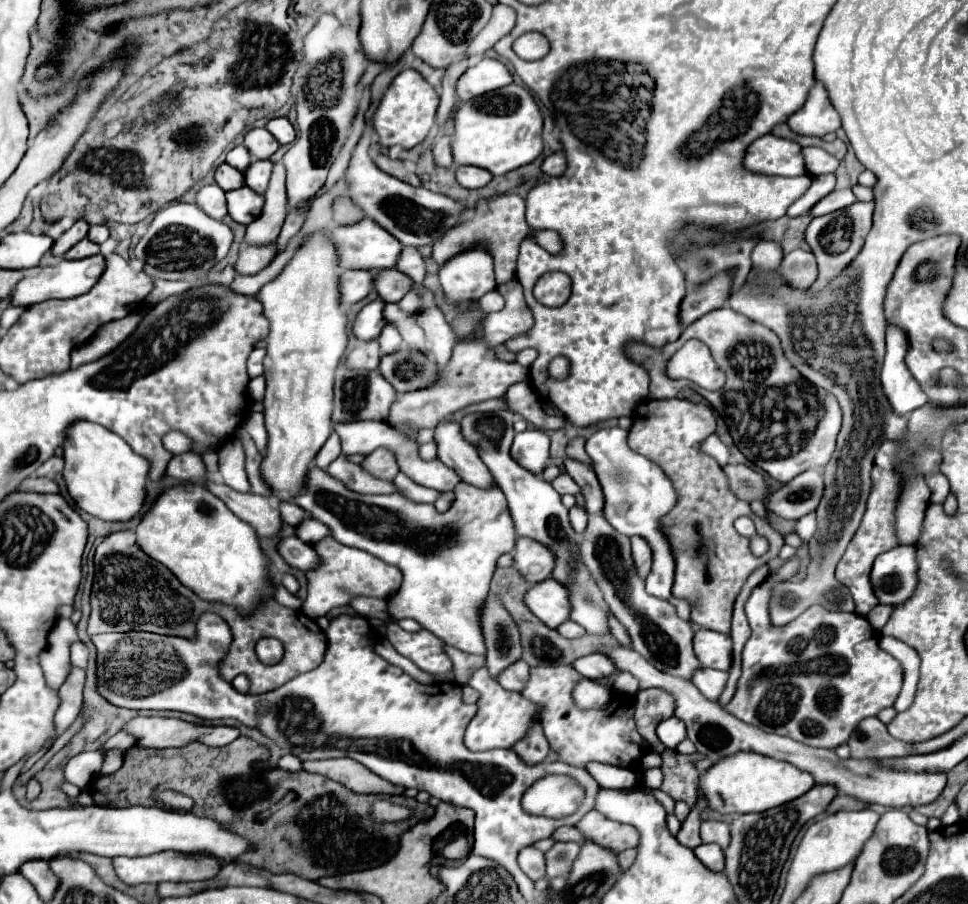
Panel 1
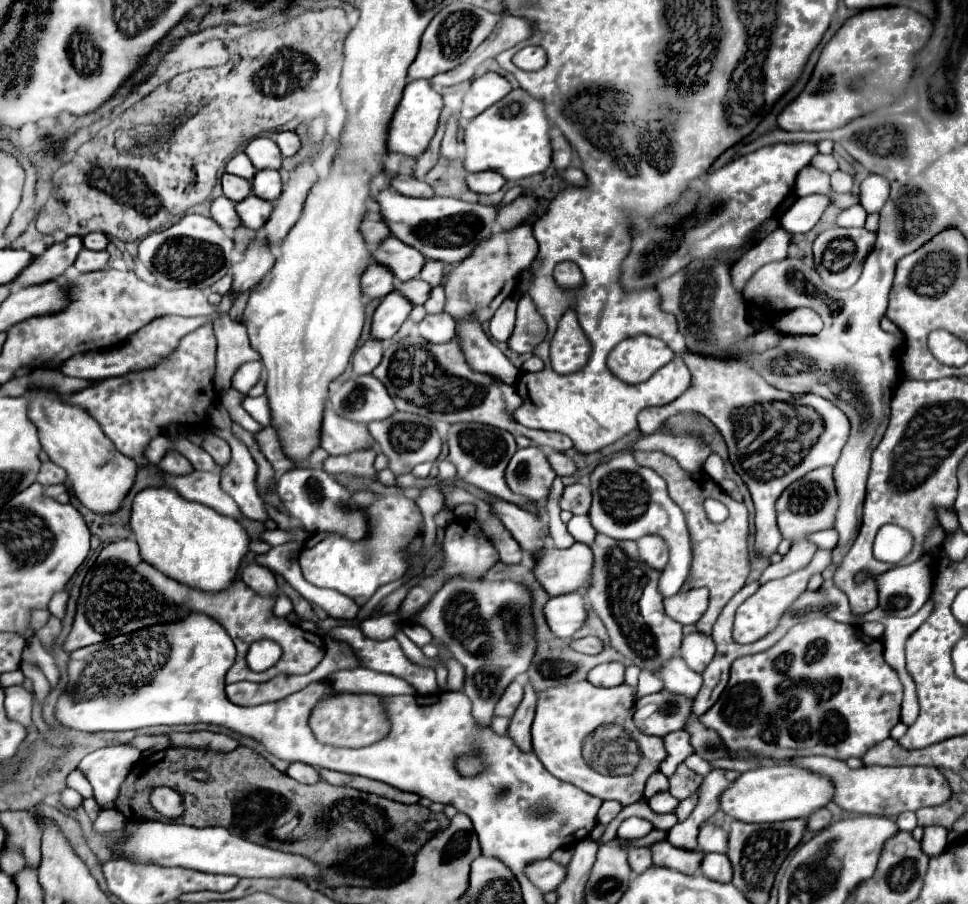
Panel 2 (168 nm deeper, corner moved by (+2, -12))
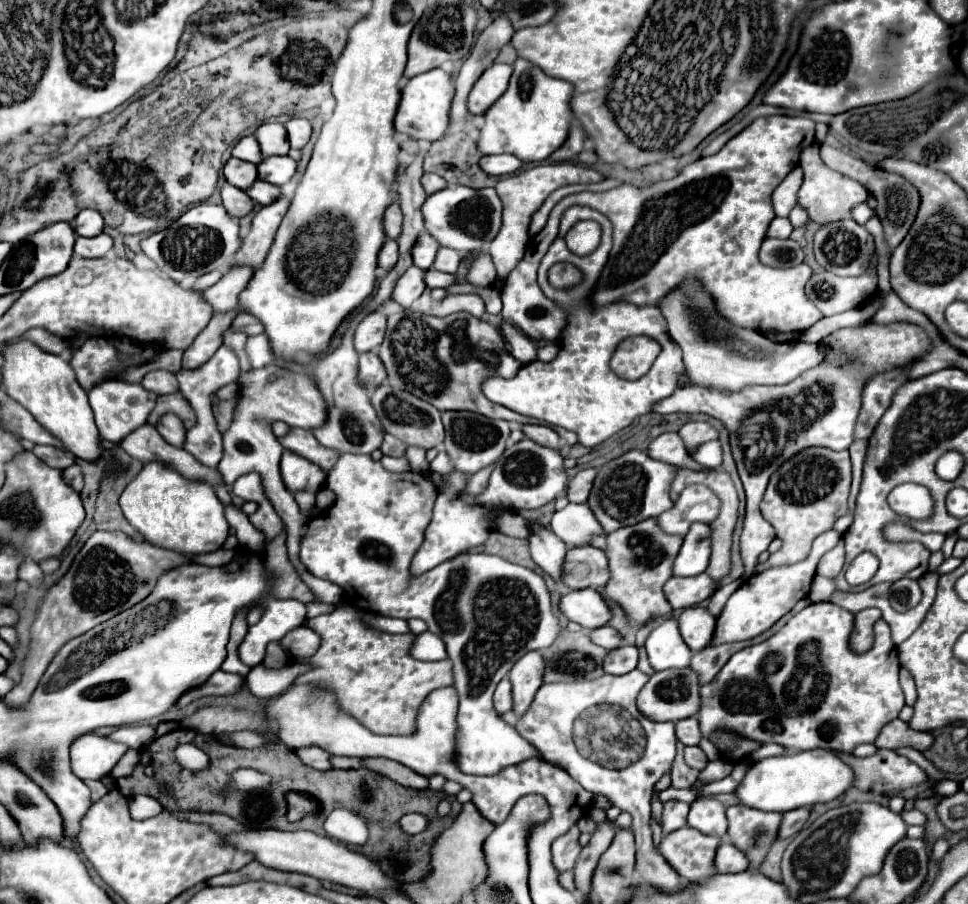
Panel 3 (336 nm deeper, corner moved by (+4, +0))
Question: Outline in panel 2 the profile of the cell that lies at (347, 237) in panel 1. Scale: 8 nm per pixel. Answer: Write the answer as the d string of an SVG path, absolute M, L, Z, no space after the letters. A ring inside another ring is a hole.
M388 236L372 252L372 260L380 266L386 266L398 280L412 280L418 276L420 266L424 266L424 256L410 246L404 246L396 238Z

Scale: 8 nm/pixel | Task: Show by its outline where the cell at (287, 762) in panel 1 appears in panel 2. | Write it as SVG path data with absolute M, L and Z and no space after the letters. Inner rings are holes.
M292 762L292 764L288 766L286 774L288 774L290 778L302 782L302 784L316 784L316 782L320 780L316 768L312 768L312 766L308 766L308 764L302 764L302 762Z

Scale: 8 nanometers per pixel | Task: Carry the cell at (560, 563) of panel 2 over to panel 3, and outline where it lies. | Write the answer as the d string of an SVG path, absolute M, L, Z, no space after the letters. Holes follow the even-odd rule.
M582 546L578 550L568 550L564 584L572 590L580 588L604 588L610 580L608 558L602 550L594 546Z

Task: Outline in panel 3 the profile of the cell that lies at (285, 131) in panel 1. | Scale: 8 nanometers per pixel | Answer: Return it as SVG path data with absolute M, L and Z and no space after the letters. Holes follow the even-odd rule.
M292 118L290 122L286 122L286 130L288 130L290 146L292 148L304 148L306 142L310 140L312 124L310 124L310 120L304 120L304 118Z

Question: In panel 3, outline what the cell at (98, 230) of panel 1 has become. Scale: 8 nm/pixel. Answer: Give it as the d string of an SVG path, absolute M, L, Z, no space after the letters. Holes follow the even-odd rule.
M80 210L72 222L78 236L98 236L104 230L104 218L96 210Z

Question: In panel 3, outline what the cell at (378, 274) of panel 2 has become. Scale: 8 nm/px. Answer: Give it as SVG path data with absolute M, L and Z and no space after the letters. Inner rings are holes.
M388 240L378 254L378 264L386 270L392 270L396 266L396 262L398 262L398 242Z

